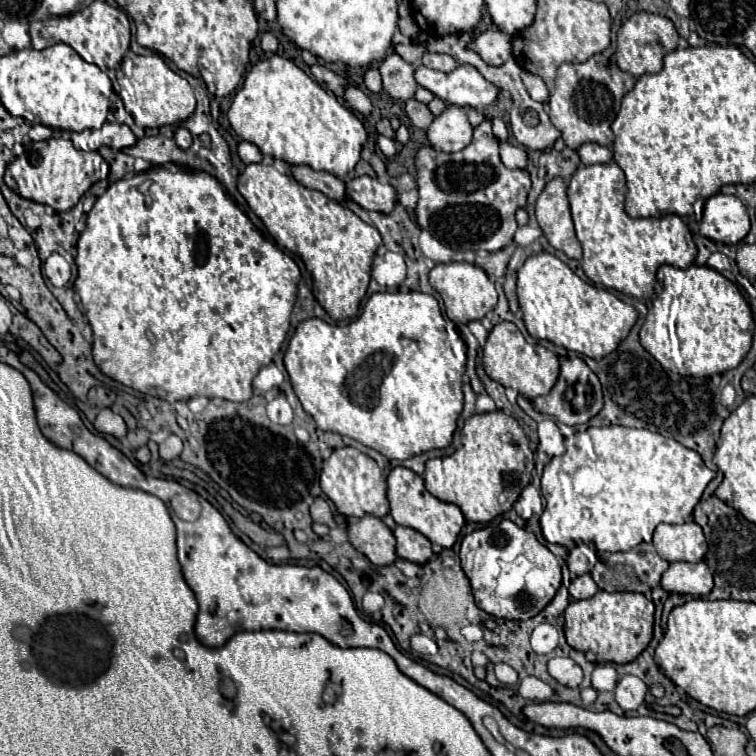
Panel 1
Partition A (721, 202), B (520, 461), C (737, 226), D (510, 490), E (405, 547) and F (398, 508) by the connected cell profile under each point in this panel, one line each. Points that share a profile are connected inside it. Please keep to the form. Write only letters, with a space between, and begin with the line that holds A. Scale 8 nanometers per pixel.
A C
B D
E
F

